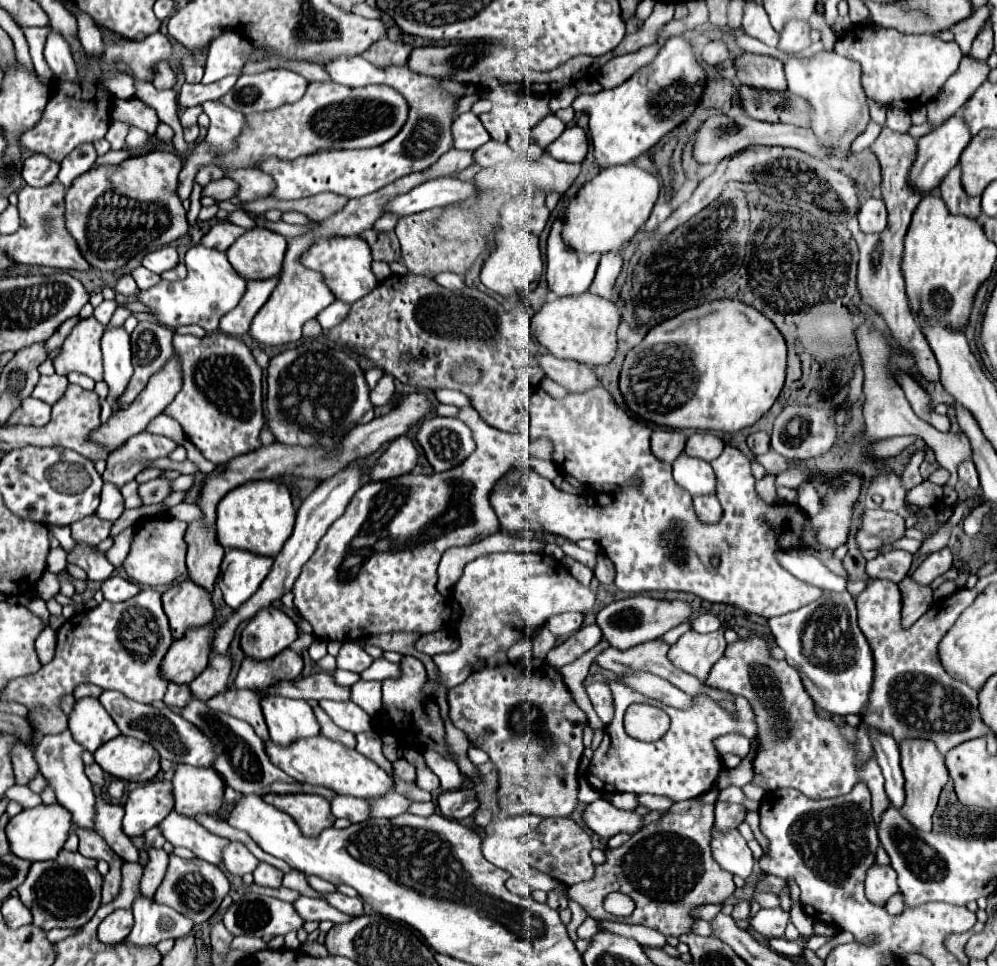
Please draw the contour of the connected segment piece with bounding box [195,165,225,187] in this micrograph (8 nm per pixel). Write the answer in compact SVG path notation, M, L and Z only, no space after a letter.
M207 165L207 167L203 167L199 173L197 173L197 183L201 185L201 187L205 187L209 181L215 181L215 179L221 179L225 175L225 171L223 169L219 169L219 167L215 167L215 165Z

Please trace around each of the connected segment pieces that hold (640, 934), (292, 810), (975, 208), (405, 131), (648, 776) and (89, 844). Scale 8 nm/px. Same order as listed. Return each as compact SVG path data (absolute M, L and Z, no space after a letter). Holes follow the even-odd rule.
M599 921L599 925L605 929L609 927L609 931L623 935L623 937L633 937L637 943L641 945L649 945L649 947L659 947L663 949L667 945L665 937L661 933L655 933L653 929L641 927L641 925L625 925L625 923L613 923L613 921ZM603 923L603 925L601 925Z
M289 793L289 795L265 795L263 799L269 805L291 815L305 837L319 835L323 829L331 827L335 821L329 801L319 795L303 795L303 793L293 795L293 793Z
M959 165L949 171L949 175L939 185L939 195L947 205L951 215L963 215L971 219L979 219L981 213L981 197L969 197L961 187L961 171Z
M341 55L331 63L325 63L323 69L329 77L341 85L359 87L371 83L383 83L395 87L405 95L409 103L409 117L403 129L387 143L373 149L353 149L353 151L323 151L311 157L299 157L295 161L267 159L265 173L275 179L277 189L273 191L275 199L303 199L317 193L335 193L345 197L361 197L381 187L393 183L399 177L405 177L413 171L423 171L433 165L443 153L451 149L451 123L459 103L457 95L451 95L441 87L441 81L415 75L409 67L375 67L361 55Z
M610 682L609 687L615 699L615 719L605 727L605 737L595 751L591 765L587 769L587 781L597 791L629 791L629 793L653 793L653 795L665 795L675 801L683 799L695 799L703 793L707 793L721 771L722 763L719 761L719 751L715 751L713 741L725 733L741 731L749 737L755 737L755 713L747 699L742 696L735 698L737 715L727 715L715 701L709 697L695 697L695 705L687 711L675 709L669 706L661 706L661 709L671 717L669 731L653 743L643 743L629 739L629 735L623 729L623 713L631 703L649 703L657 705L659 701L645 699L638 692L620 682ZM613 737L613 743L611 743Z
M73 827L73 829L75 829L75 833L77 833L79 841L81 841L81 843L79 843L79 849L85 849L85 851L83 851L85 857L105 859L105 861L111 865L111 869L109 869L109 879L107 879L107 881L119 877L119 869L121 869L119 857L109 849L109 845L103 841L103 837L101 837L99 833L93 833L93 831L83 831L81 827Z

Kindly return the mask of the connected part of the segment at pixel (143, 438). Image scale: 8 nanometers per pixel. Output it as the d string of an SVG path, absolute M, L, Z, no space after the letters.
M139 433L127 439L125 445L109 453L107 469L103 473L103 481L111 481L117 487L133 481L137 473L141 473L151 461L167 457L177 445L161 435L153 433Z

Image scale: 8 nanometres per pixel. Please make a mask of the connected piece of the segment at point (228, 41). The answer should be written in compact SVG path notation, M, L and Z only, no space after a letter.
M227 31L219 39L215 39L213 45L209 47L203 83L213 83L231 73L239 75L245 65L243 57L241 57L241 49L249 49L249 43L231 31Z

